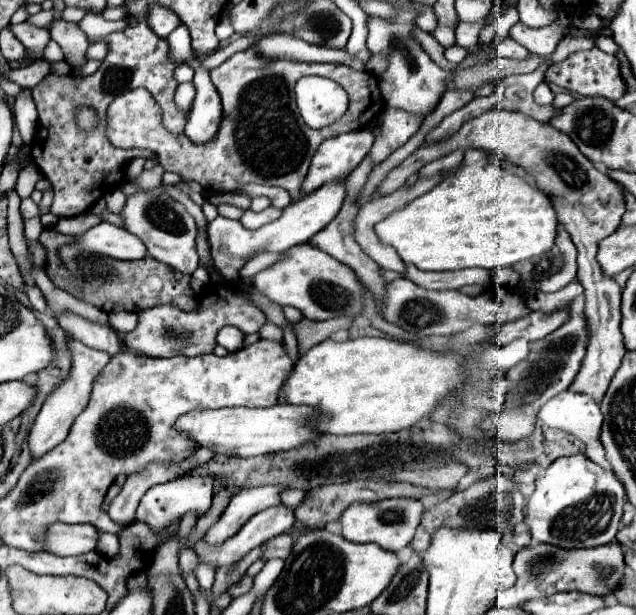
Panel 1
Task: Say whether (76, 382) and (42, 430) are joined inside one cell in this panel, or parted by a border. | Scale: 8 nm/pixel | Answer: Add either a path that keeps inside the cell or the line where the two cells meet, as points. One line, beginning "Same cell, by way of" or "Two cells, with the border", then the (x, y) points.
Same cell, by way of (63, 405)

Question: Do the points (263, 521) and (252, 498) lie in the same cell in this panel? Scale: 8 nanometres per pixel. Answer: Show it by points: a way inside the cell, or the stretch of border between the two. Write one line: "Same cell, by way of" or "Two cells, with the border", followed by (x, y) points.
Two cells, with the border (204, 539), (208, 544), (221, 544), (224, 540), (234, 536), (258, 512), (283, 505)

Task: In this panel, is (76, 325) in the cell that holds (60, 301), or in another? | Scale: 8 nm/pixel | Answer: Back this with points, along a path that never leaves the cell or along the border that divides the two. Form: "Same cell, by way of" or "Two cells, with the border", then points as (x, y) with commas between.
Two cells, with the border (55, 315), (62, 312), (70, 311), (75, 312), (76, 314), (83, 316), (84, 318), (92, 319), (94, 322), (109, 323)

